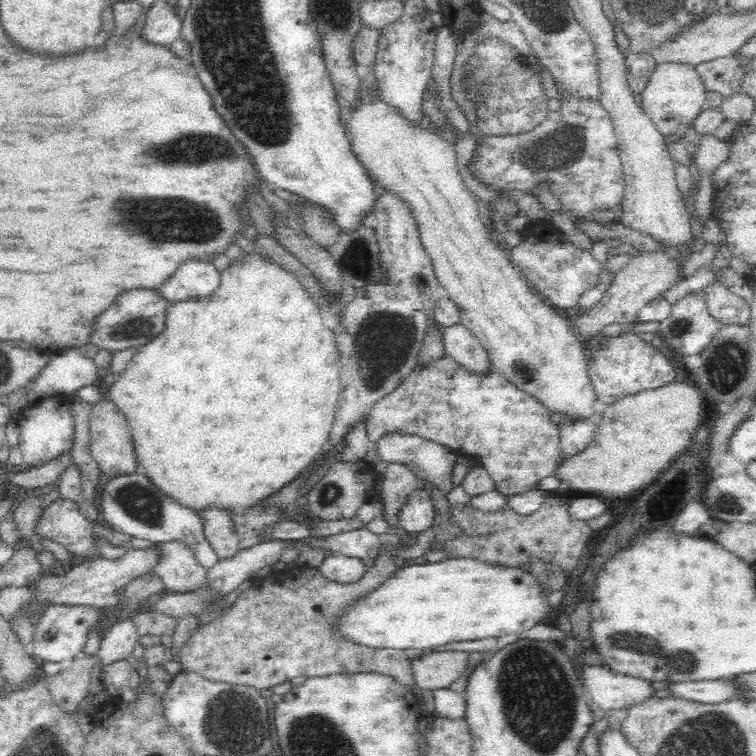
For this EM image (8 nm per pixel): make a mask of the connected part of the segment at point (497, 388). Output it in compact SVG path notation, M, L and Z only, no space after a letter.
M444 355L429 369L415 370L401 387L378 400L368 411L363 425L366 437L374 444L387 433L418 435L449 446L460 454L467 454L486 468L495 482L495 489L509 496L534 490L540 480L556 474L560 460L559 426L550 421L549 415L550 412L535 402L535 398L519 391L498 371L492 370L483 377L476 376L466 373Z

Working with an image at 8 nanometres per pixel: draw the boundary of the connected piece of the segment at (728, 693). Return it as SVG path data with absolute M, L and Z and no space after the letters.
M739 676L720 678L718 680L670 683L669 690L678 698L709 705L752 699L749 686L745 686L739 680Z

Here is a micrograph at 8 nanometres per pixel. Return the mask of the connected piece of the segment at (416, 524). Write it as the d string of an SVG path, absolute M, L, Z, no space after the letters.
M427 486L416 489L409 496L409 500L400 514L400 525L406 533L418 536L422 532L436 532L437 528L434 528L434 524L438 510L432 504Z

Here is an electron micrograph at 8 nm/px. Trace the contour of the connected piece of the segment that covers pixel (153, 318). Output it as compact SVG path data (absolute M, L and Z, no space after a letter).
M136 289L126 292L97 318L96 332L90 342L99 349L120 351L136 345L144 345L166 330L167 310L174 304L158 290Z

